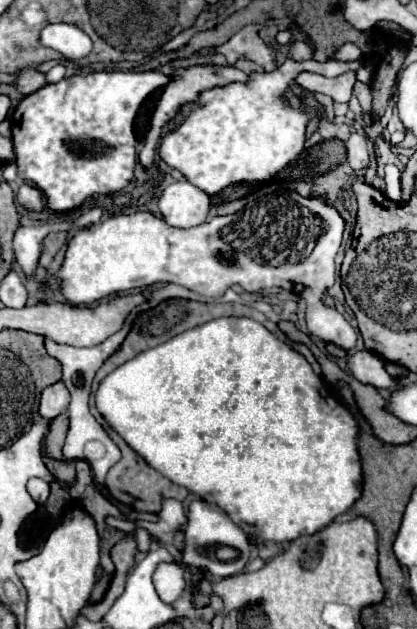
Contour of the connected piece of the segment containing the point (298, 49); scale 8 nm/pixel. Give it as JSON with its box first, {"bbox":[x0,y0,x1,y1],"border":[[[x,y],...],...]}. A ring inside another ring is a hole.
{"bbox":[290,42,314,62],"border":[[[292,42],[290,44],[290,58],[296,62],[304,62],[304,60],[312,60],[314,58],[314,48],[308,42]]]}

